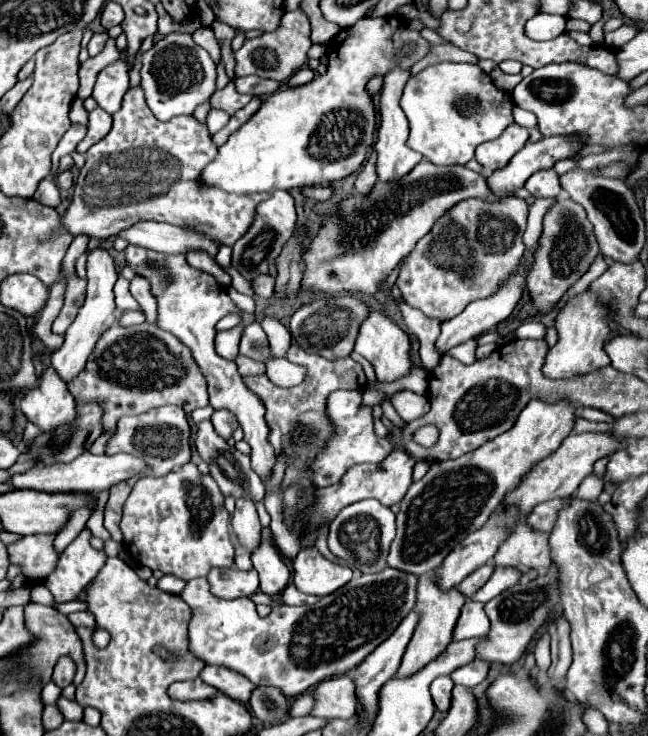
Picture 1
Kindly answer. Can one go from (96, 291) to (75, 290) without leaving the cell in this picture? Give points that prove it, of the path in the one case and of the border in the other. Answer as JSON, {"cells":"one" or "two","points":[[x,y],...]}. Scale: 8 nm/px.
{"cells":"two","points":[[64,336],[67,328],[73,323],[86,300],[86,278]]}

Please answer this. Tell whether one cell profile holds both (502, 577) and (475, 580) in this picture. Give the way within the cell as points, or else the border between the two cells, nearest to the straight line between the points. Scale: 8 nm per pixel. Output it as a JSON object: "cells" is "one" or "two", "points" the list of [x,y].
{"cells":"two","points":[[471,599],[487,583],[487,580],[491,578],[496,566]]}

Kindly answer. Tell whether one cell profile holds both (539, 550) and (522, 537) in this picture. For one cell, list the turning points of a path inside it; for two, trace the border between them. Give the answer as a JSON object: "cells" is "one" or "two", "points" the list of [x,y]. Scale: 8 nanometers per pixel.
{"cells":"one","points":[[530,547]]}

